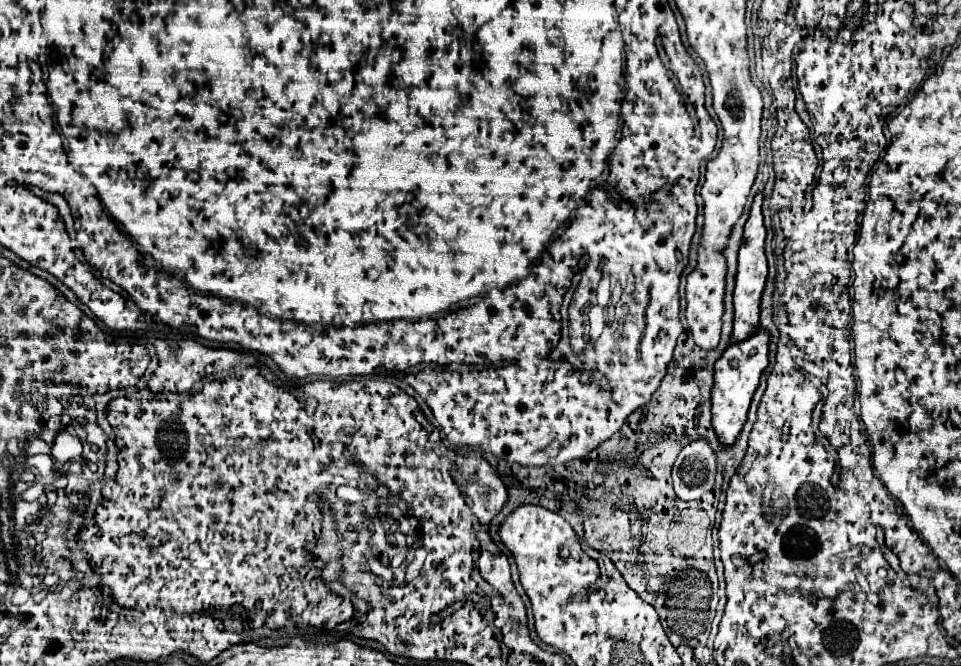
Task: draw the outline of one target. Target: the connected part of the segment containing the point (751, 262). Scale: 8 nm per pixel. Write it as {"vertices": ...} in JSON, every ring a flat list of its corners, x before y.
{"vertices":[[758,194,754,198,750,218,744,226,744,242,742,242,742,248,738,254,738,274,736,274,736,288,734,288,734,328,732,328,730,342,742,342,742,340,750,338,750,334,754,334,754,330,758,330,760,296,762,296,766,276,768,276,768,264,766,264,766,254,764,254,766,230,764,230,760,206,762,206,762,194]]}

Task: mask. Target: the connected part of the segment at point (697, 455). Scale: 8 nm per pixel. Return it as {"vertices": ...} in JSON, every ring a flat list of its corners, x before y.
{"vertices":[[706,440,690,442,688,446,684,446,672,466,672,486,680,500,698,500,704,492,712,490,714,476,716,476,716,458]]}

